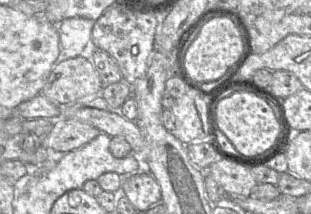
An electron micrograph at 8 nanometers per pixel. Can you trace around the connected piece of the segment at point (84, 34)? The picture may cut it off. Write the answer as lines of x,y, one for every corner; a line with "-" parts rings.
84,17
67,18
57,24
60,38
60,56
56,63
81,56
92,39
95,21

